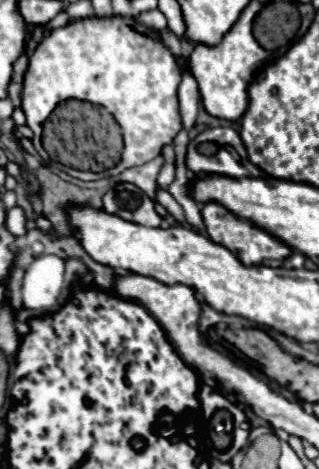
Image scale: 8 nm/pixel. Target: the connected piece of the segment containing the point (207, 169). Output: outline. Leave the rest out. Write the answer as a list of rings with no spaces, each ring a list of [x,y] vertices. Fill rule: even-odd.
[[[208,127],[196,139],[190,141],[186,153],[186,165],[194,175],[224,175],[230,179],[246,179],[246,177],[264,177],[246,153],[246,147],[232,127]],[[214,141],[220,145],[220,151],[214,157],[204,157],[198,153],[198,145]]]

